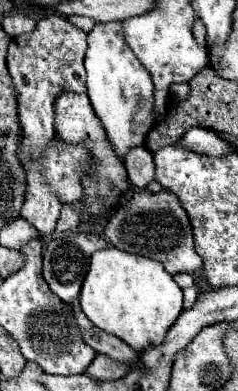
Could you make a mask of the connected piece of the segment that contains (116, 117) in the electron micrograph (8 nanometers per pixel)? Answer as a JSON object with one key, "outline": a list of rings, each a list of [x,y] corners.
{"outline":[[[98,23],[88,33],[86,51],[86,93],[94,107],[94,113],[106,129],[108,141],[114,153],[124,161],[132,147],[142,147],[148,133],[156,127],[154,115],[154,83],[150,73],[142,67],[132,49],[120,35],[120,23]]]}

